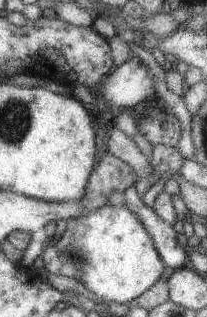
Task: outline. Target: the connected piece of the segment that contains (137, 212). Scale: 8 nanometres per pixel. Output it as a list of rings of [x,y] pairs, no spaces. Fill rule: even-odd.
[[[134,185],[129,187],[124,192],[122,200],[118,199],[117,202],[124,204],[142,222],[145,230],[153,239],[156,251],[166,268],[176,270],[186,265],[189,254],[185,248],[180,246],[179,234],[174,230],[174,226],[164,222],[152,208],[149,208],[140,199]]]

